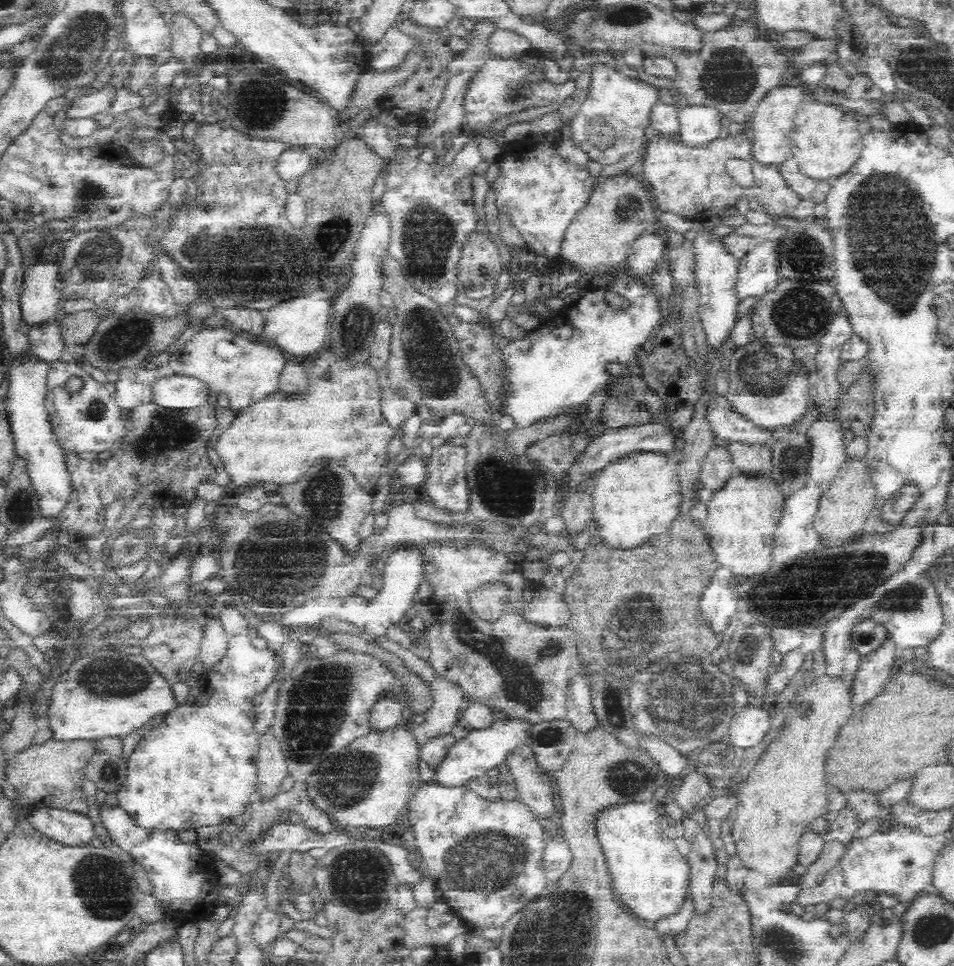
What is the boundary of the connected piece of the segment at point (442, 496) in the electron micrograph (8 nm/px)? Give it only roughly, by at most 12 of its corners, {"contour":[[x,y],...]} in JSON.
{"contour":[[448,442],[425,458],[432,505],[466,517],[465,450]]}

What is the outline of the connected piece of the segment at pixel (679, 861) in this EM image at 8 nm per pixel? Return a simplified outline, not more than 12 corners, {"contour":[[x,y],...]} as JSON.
{"contour":[[654,800],[606,811],[613,891],[649,925],[691,900]]}

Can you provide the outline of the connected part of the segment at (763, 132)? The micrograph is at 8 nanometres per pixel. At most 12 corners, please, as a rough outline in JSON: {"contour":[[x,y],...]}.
{"contour":[[799,86],[772,90],[747,129],[753,162],[779,168],[791,154]]}

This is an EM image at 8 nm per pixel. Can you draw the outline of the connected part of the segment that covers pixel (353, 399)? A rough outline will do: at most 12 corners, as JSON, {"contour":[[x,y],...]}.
{"contour":[[325,350],[304,398],[242,408],[211,452],[230,484],[336,457],[372,497],[396,430],[379,374]]}

